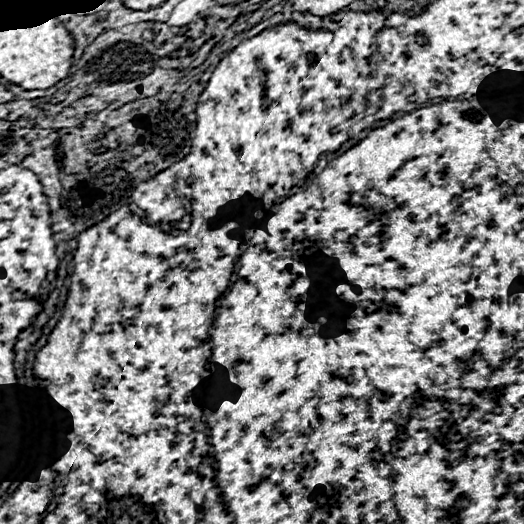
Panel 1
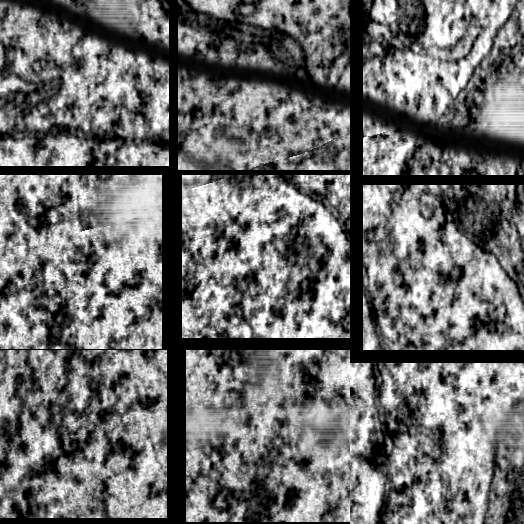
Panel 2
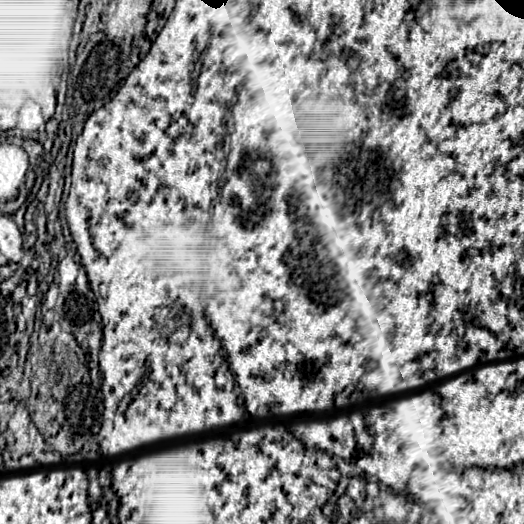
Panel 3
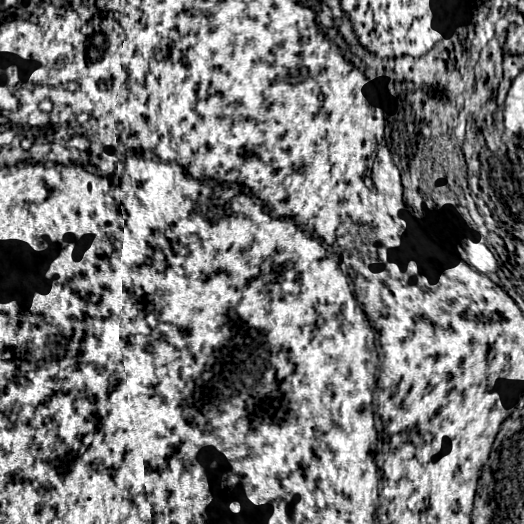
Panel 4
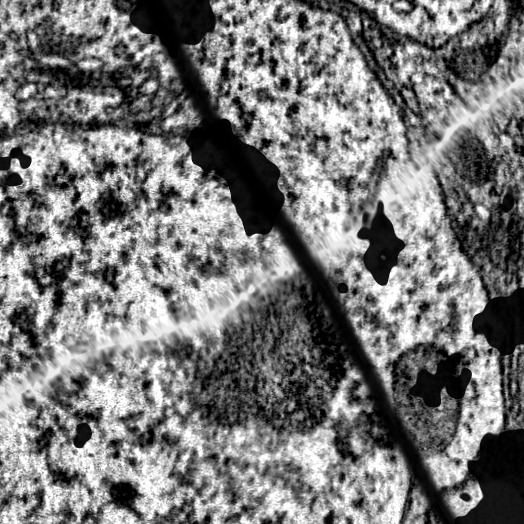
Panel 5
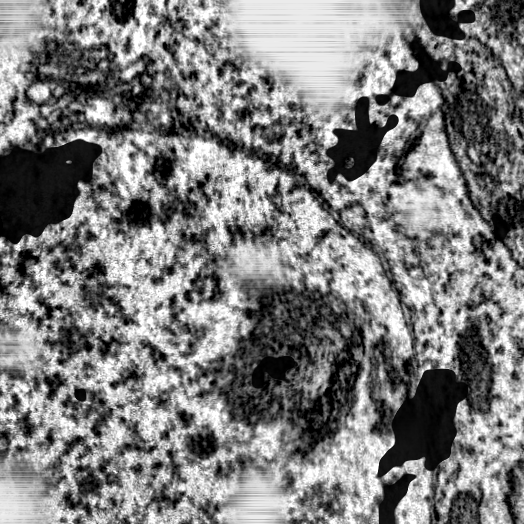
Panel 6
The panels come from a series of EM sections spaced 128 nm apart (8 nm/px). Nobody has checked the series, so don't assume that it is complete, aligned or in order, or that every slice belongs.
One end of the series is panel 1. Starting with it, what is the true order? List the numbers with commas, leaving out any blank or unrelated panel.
1, 2, 4, 3, 6, 5

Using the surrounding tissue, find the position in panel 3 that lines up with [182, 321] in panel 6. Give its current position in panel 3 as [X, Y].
[399, 268]

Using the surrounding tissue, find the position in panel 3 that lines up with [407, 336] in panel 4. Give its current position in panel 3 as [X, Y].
[183, 223]

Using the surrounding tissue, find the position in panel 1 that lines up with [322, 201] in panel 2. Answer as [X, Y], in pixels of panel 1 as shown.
[235, 251]

